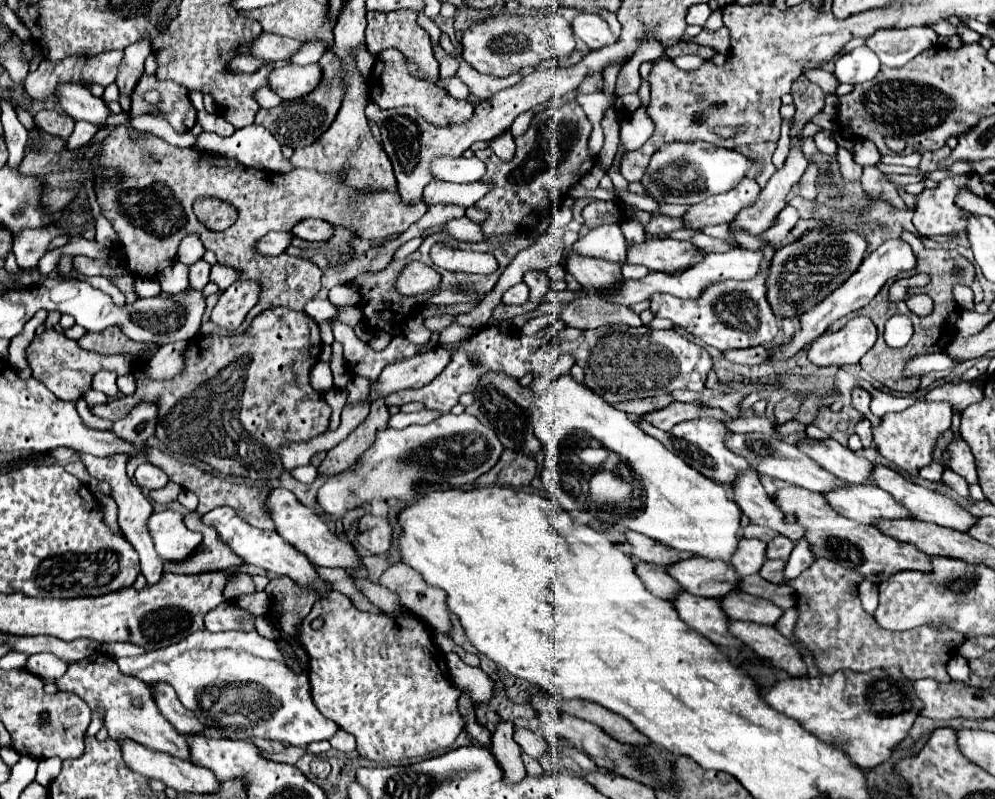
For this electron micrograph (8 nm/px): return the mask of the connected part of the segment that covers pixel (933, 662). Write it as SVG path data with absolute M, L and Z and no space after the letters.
M815 557L813 563L799 575L795 577L795 581L785 581L785 585L795 589L797 595L797 609L799 609L799 621L795 623L795 639L813 655L817 669L821 675L831 675L839 669L851 669L851 671L871 671L873 667L891 667L891 665L899 665L905 673L905 677L917 681L917 679L925 679L931 677L939 683L949 681L947 677L947 663L959 655L959 647L967 641L967 637L963 637L961 633L955 633L953 629L935 629L935 627L915 627L911 631L887 631L883 627L879 627L873 619L873 615L865 613L861 607L859 597L851 597L842 601L839 597L829 595L857 595L855 585L859 585L863 581L863 577L859 577L859 573L851 573L849 569L843 569L839 563L825 559L825 557Z

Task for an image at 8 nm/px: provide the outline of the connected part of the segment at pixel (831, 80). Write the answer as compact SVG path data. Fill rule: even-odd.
M811 69L811 71L805 71L805 75L807 75L811 81L815 81L815 83L823 89L825 95L835 95L837 87L841 85L839 79L837 79L833 73L827 73L827 71L823 71L823 69Z

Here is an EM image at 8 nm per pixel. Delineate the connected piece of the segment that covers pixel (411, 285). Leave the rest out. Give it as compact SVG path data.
M427 267L427 277L401 277L397 281L397 291L401 295L417 295L417 293L429 293L439 289L439 273L435 273L433 267Z

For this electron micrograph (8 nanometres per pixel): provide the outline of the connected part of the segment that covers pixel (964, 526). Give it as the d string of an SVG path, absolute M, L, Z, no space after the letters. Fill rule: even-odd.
M877 465L877 467L875 467L875 473L873 473L873 483L875 483L877 487L885 489L887 493L891 493L893 499L899 501L901 505L905 505L919 521L931 521L931 523L937 523L937 525L941 525L941 527L949 527L949 529L955 529L955 531L961 531L961 533L967 533L967 531L975 525L975 521L977 521L977 517L971 515L969 511L961 509L955 499L951 499L951 497L947 497L947 495L941 495L941 493L937 493L937 491L931 491L931 489L927 489L927 487L923 487L923 485L917 485L917 483L913 483L909 477L903 477L903 475L901 475L899 471L895 471L895 469Z

